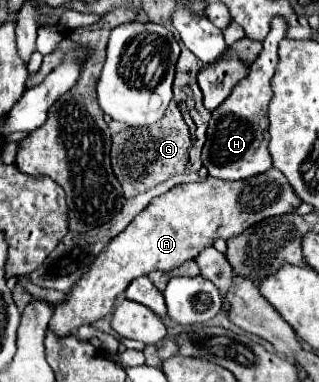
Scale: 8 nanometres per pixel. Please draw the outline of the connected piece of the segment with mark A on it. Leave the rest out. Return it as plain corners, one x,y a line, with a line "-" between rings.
269,169
251,179
223,181
205,177
197,183
177,185
161,197
155,197
143,213
139,213
123,233
119,233
99,259
91,265
89,275
75,285
75,291
67,295
63,305
55,305
51,319
57,335
69,335
79,325
91,325
97,319
113,311
115,299
127,289
127,285
151,271
171,271
181,263
195,259
199,251
209,247
217,237
231,239
241,235
247,227
273,217
291,213
299,205
299,197
291,191
285,175
277,169

